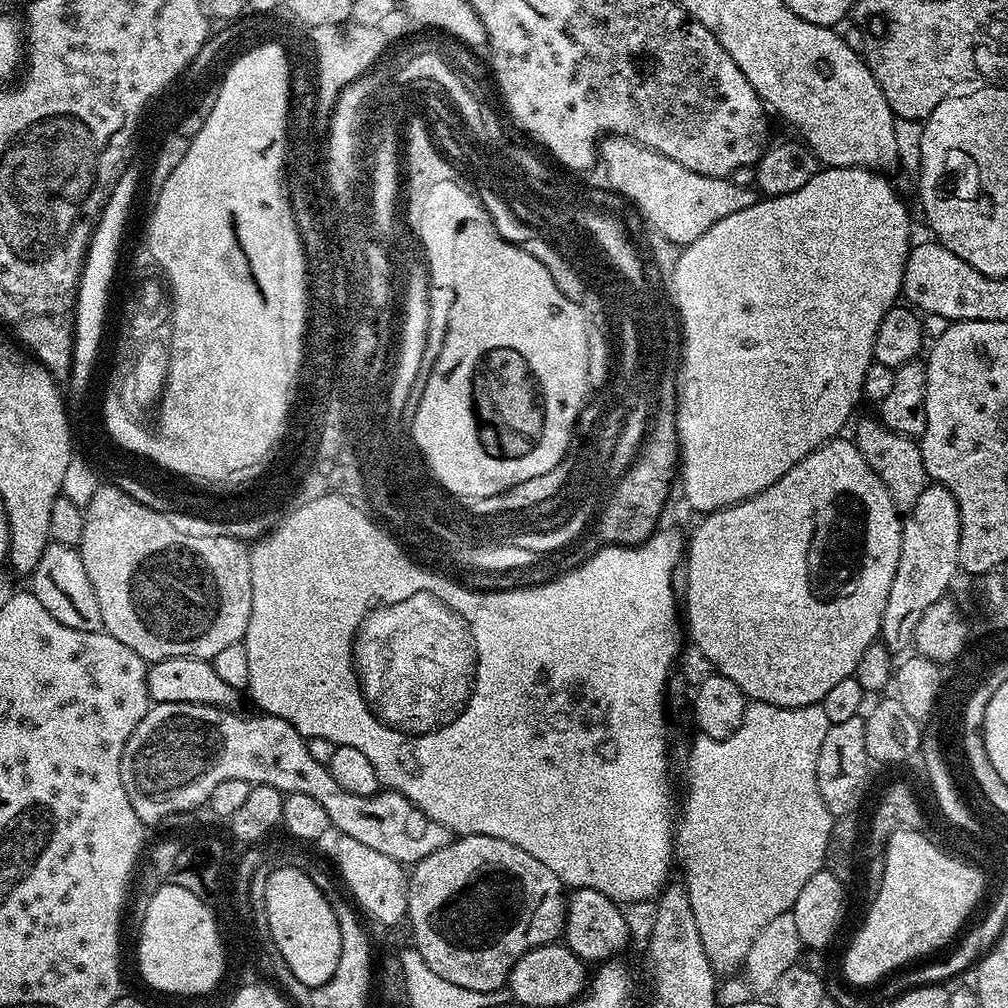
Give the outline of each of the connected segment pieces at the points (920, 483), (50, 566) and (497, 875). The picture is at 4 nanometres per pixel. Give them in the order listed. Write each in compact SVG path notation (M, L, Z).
M858 420L855 421L855 424L857 423L856 436L854 435L856 448L862 454L862 458L866 458L870 470L874 470L878 478L882 478L882 486L886 486L894 506L901 514L907 514L910 510L914 510L914 502L918 502L922 490L926 490L930 482L926 474L926 466L922 462L919 443L913 437L898 434L879 422L867 424L864 420Z
M49 543L48 549L42 554L38 566L30 574L30 591L36 595L38 602L58 618L66 626L74 626L74 630L101 631L104 627L102 622L102 610L98 610L98 597L94 595L94 586L90 586L90 577L86 575L86 566L82 566L82 558L79 551L70 544Z
M461 836L453 839L452 843L442 846L442 850L434 850L434 854L430 854L430 858L422 858L422 862L418 862L410 872L408 881L408 914L407 923L412 923L412 936L414 939L414 947L420 951L422 958L426 958L426 966L430 966L430 970L434 970L434 974L438 974L441 978L446 978L446 982L454 982L454 986L466 986L466 990L498 990L505 987L508 982L508 975L514 966L514 962L518 962L518 958L522 958L522 954L526 954L530 950L534 950L538 946L546 946L547 944L557 943L561 939L564 931L564 910L566 907L566 885L564 885L554 874L554 870L542 866L542 862L538 862L538 858L533 858L531 854L526 854L526 850L522 850L518 846L514 846L510 842L506 842L502 838L490 838L489 836Z

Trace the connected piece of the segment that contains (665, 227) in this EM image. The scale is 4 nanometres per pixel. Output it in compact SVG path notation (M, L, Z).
M607 135L598 145L598 164L604 167L604 176L608 179L607 187L634 206L639 219L658 235L664 235L681 246L693 244L710 226L722 222L722 218L730 218L730 214L738 214L738 210L746 210L754 206L758 199L755 187L734 186L731 178L723 176L703 176L694 170L686 170L686 166L678 166L674 158L666 158L638 142L628 140L625 136Z

